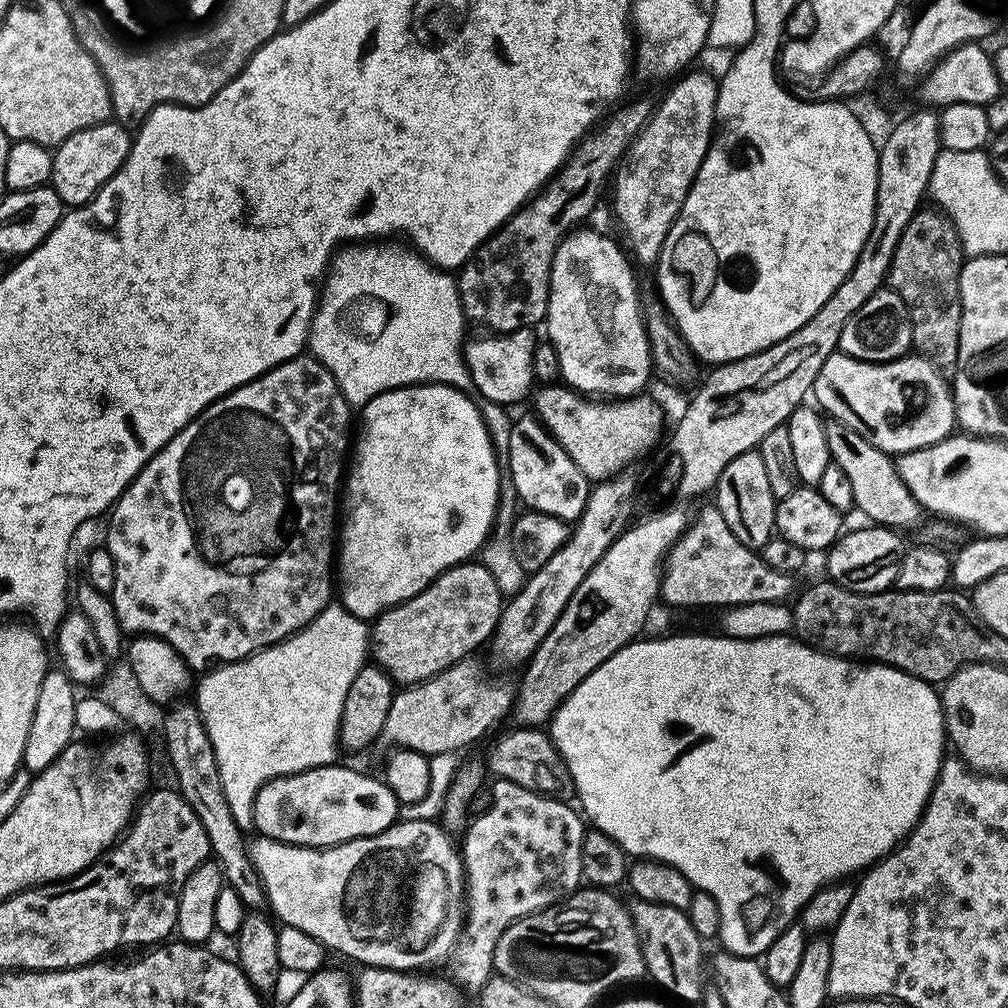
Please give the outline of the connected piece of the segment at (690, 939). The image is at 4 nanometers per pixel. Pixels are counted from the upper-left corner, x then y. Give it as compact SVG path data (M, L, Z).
M638 899L631 901L630 911L647 975L652 975L670 995L680 1000L699 1001L706 991L706 956L704 960L704 944L691 925L687 911Z

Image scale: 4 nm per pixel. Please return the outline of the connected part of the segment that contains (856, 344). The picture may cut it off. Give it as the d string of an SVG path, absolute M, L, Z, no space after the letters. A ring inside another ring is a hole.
M887 286L866 298L866 302L862 302L858 310L854 310L846 326L842 326L839 351L871 364L887 364L899 356L909 355L911 348L912 323L908 311L902 298L898 298L898 294Z

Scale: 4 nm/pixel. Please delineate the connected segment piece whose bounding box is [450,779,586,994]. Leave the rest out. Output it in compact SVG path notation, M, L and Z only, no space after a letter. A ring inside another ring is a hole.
M493 779L490 784L493 802L490 810L477 815L467 825L462 839L464 875L466 877L466 915L464 931L451 957L451 979L461 989L479 993L494 975L492 955L502 930L515 920L549 908L577 891L582 884L582 842L586 831L585 821L575 807L563 804L563 799L531 792L509 780Z

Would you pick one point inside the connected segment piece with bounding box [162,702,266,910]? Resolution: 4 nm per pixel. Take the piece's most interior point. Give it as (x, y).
(191, 754)

